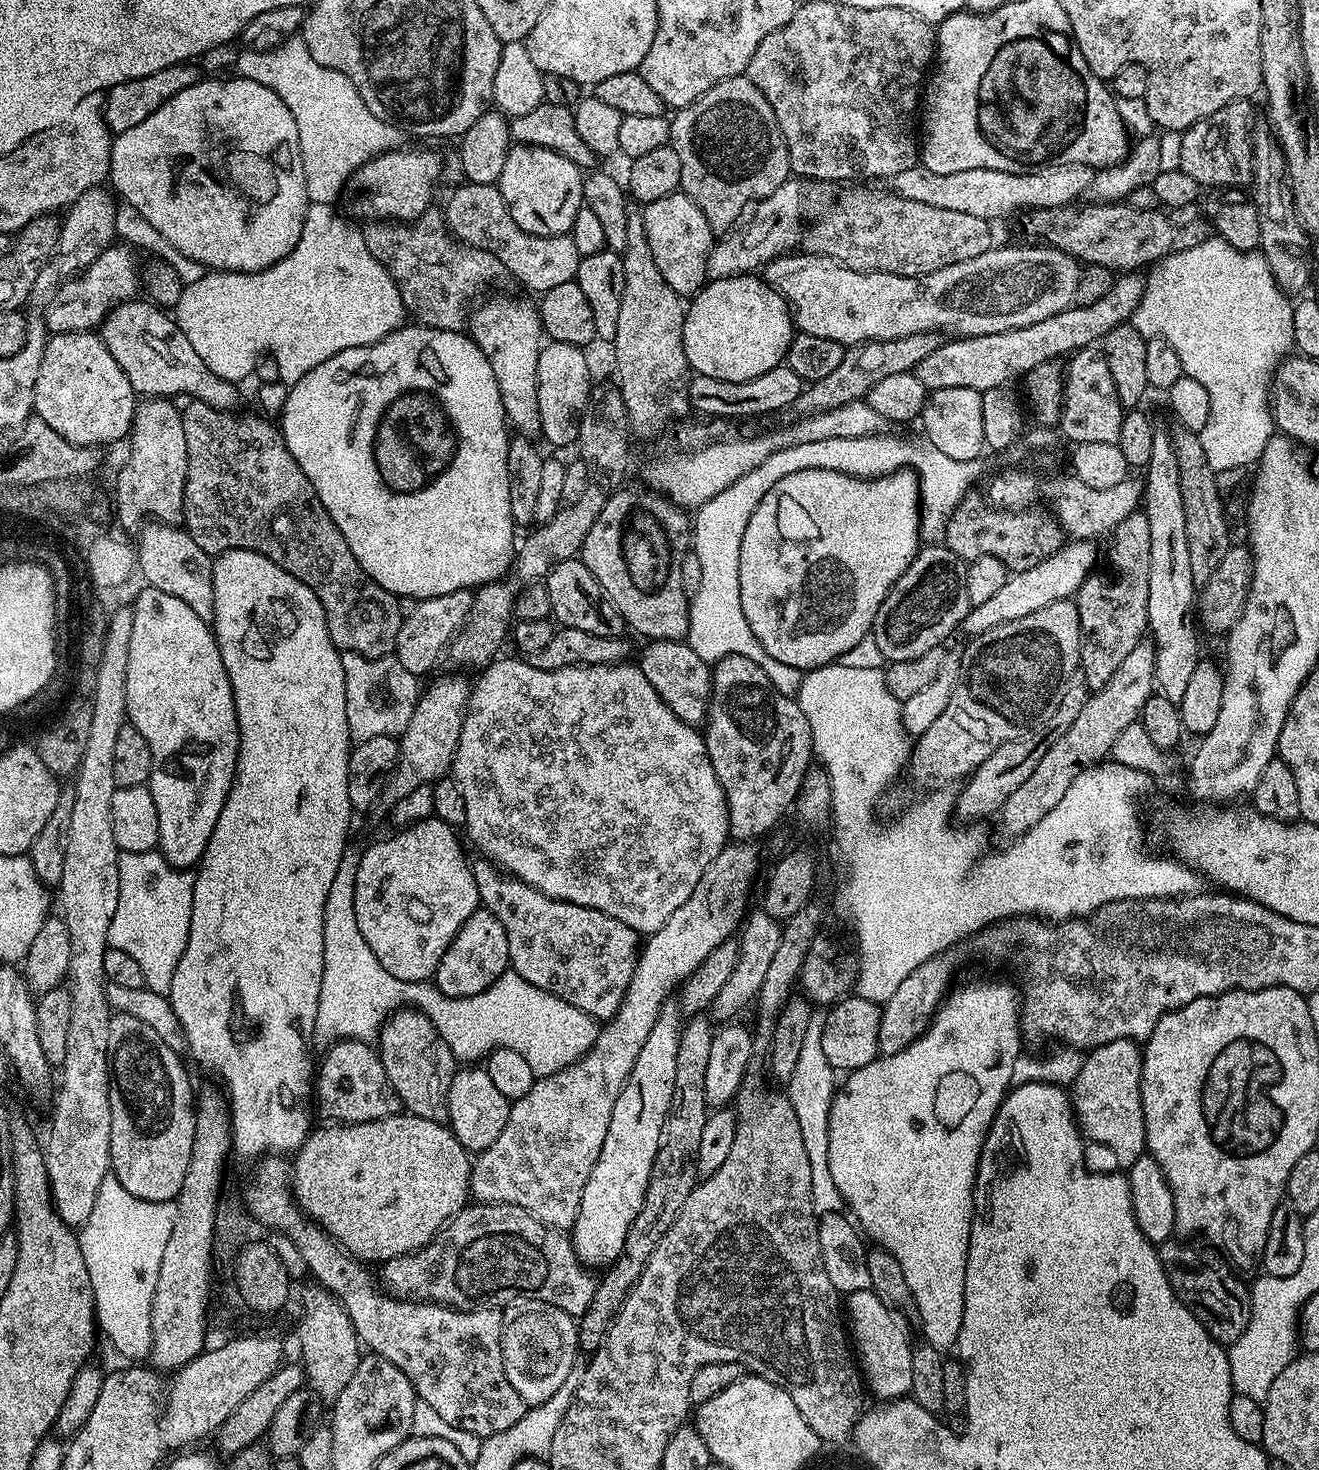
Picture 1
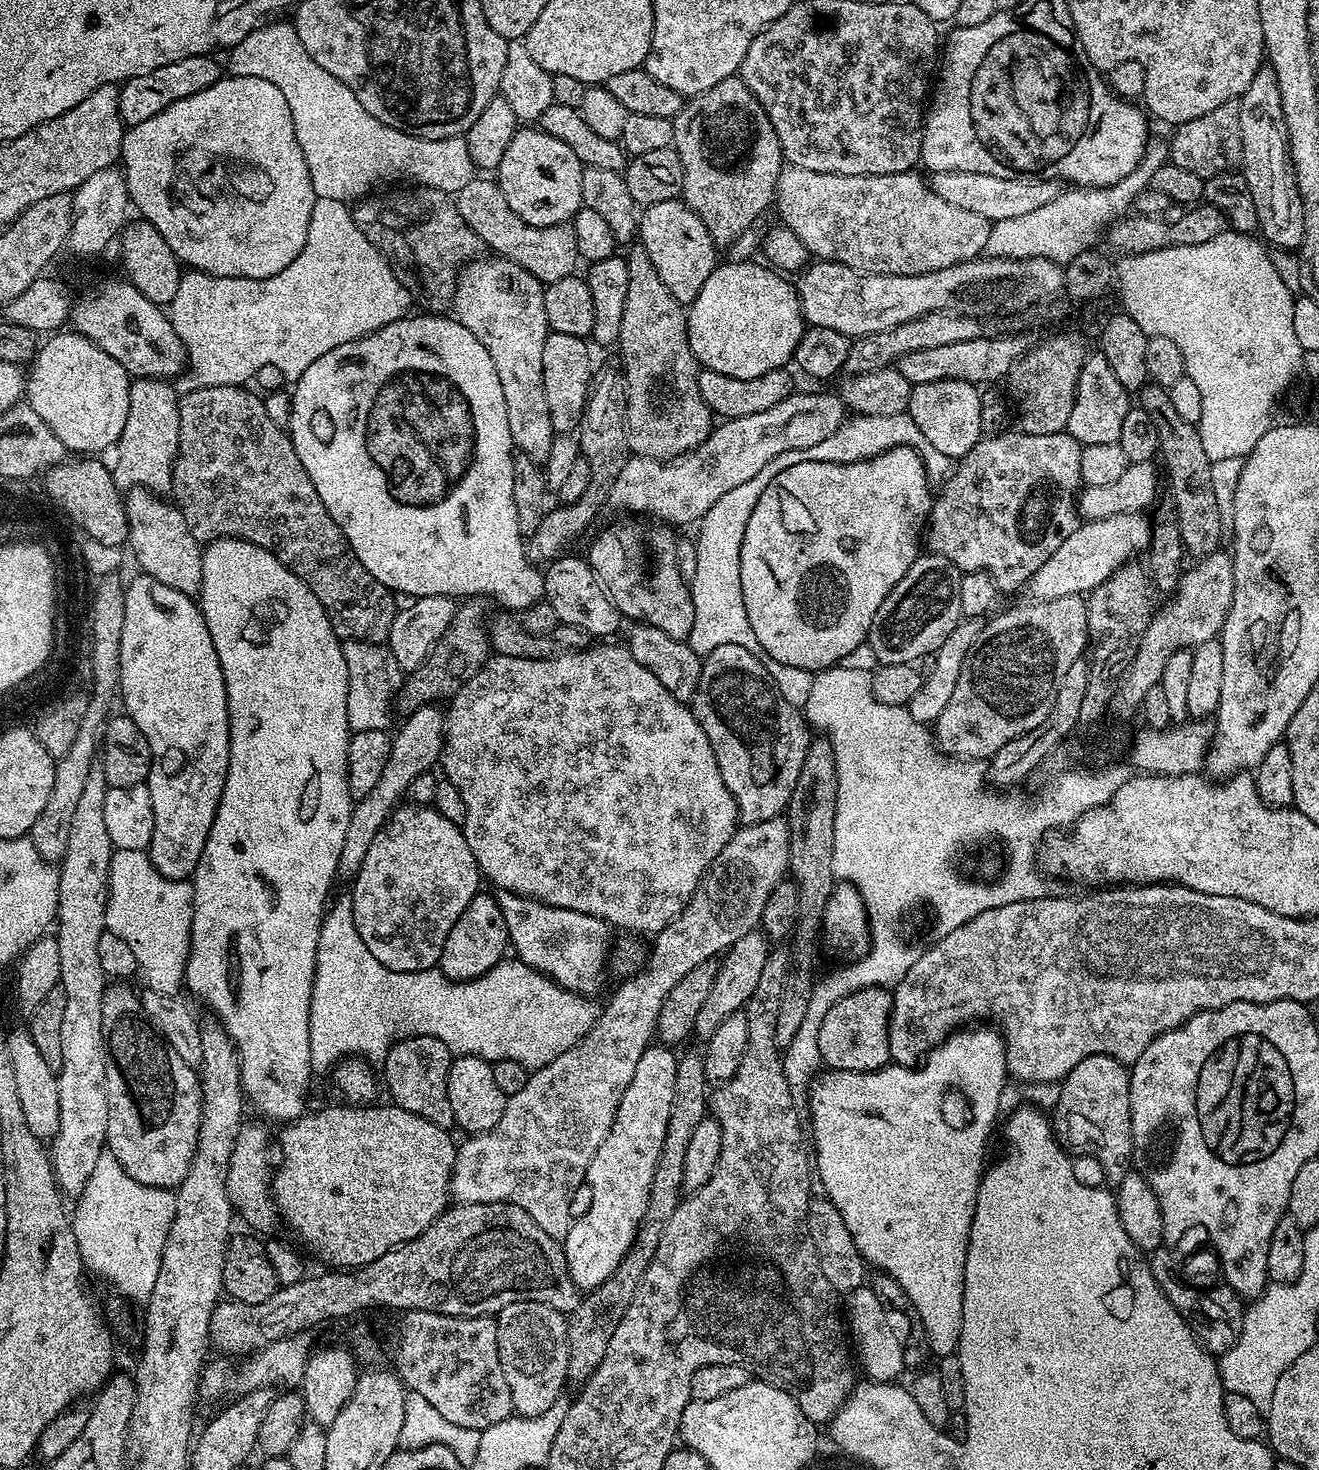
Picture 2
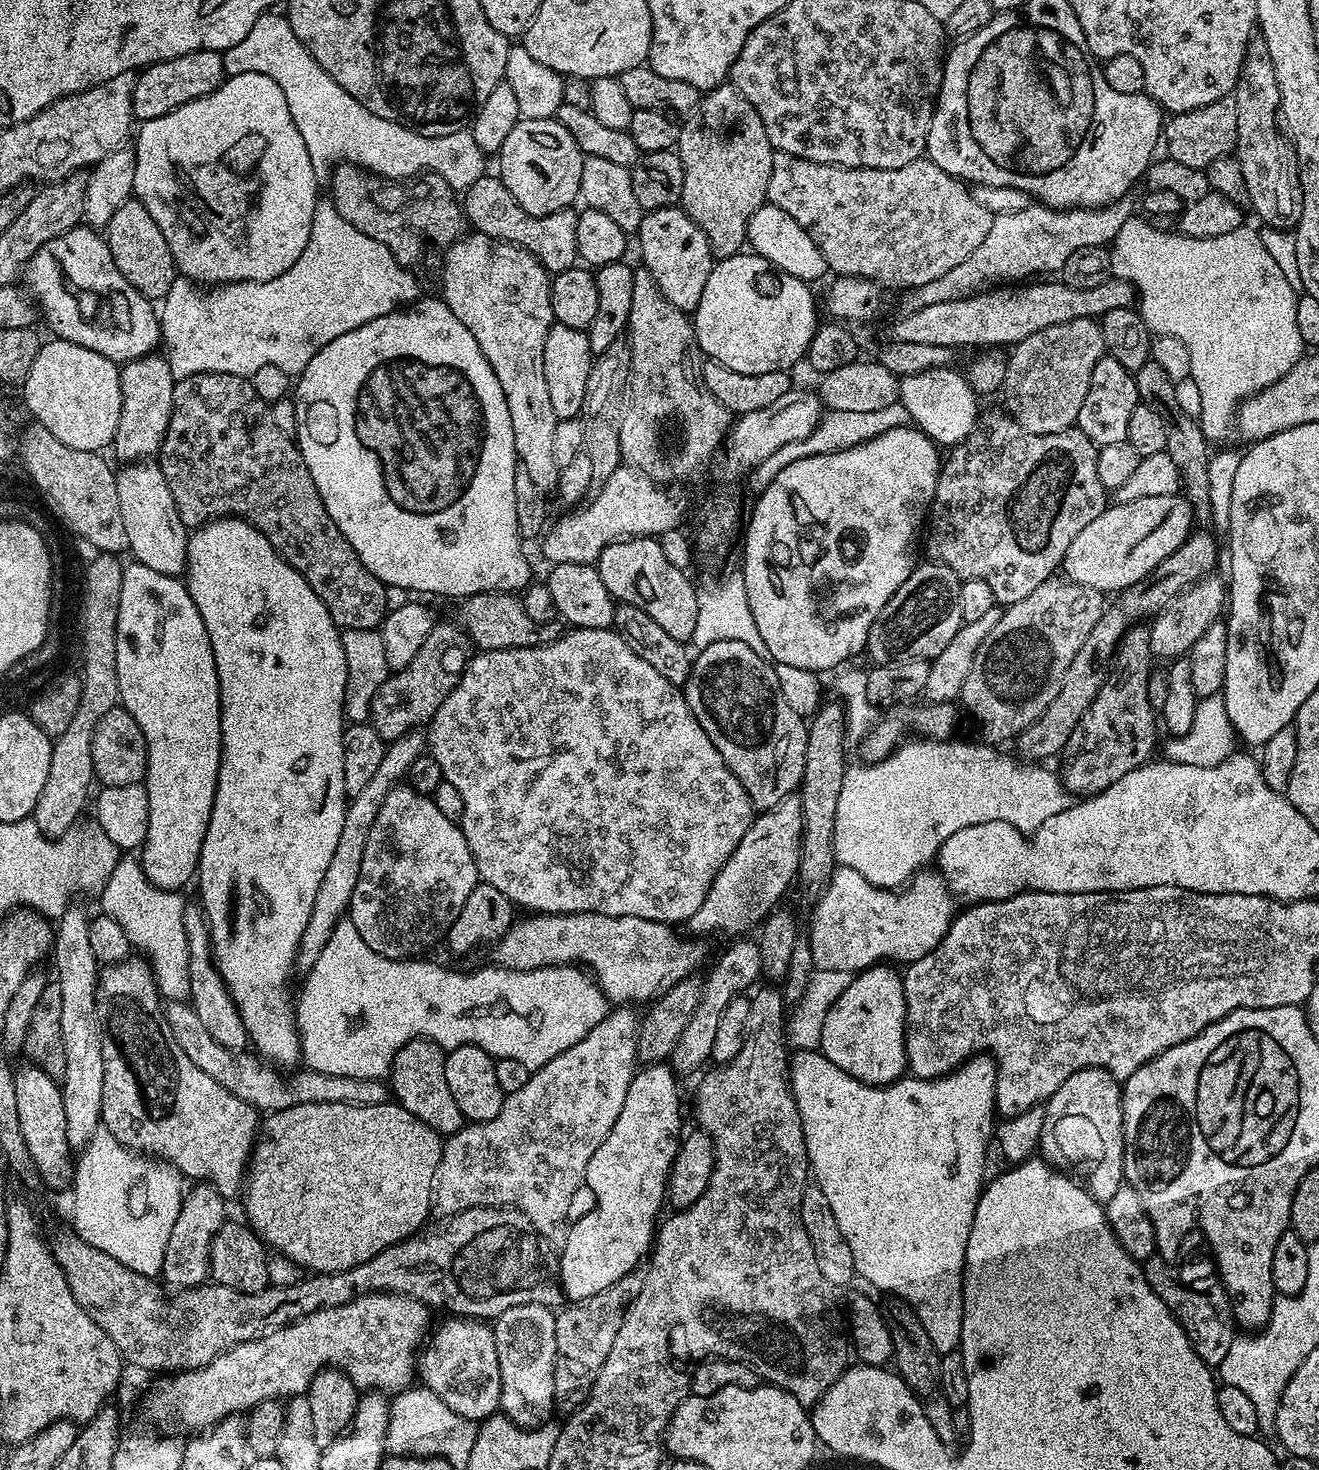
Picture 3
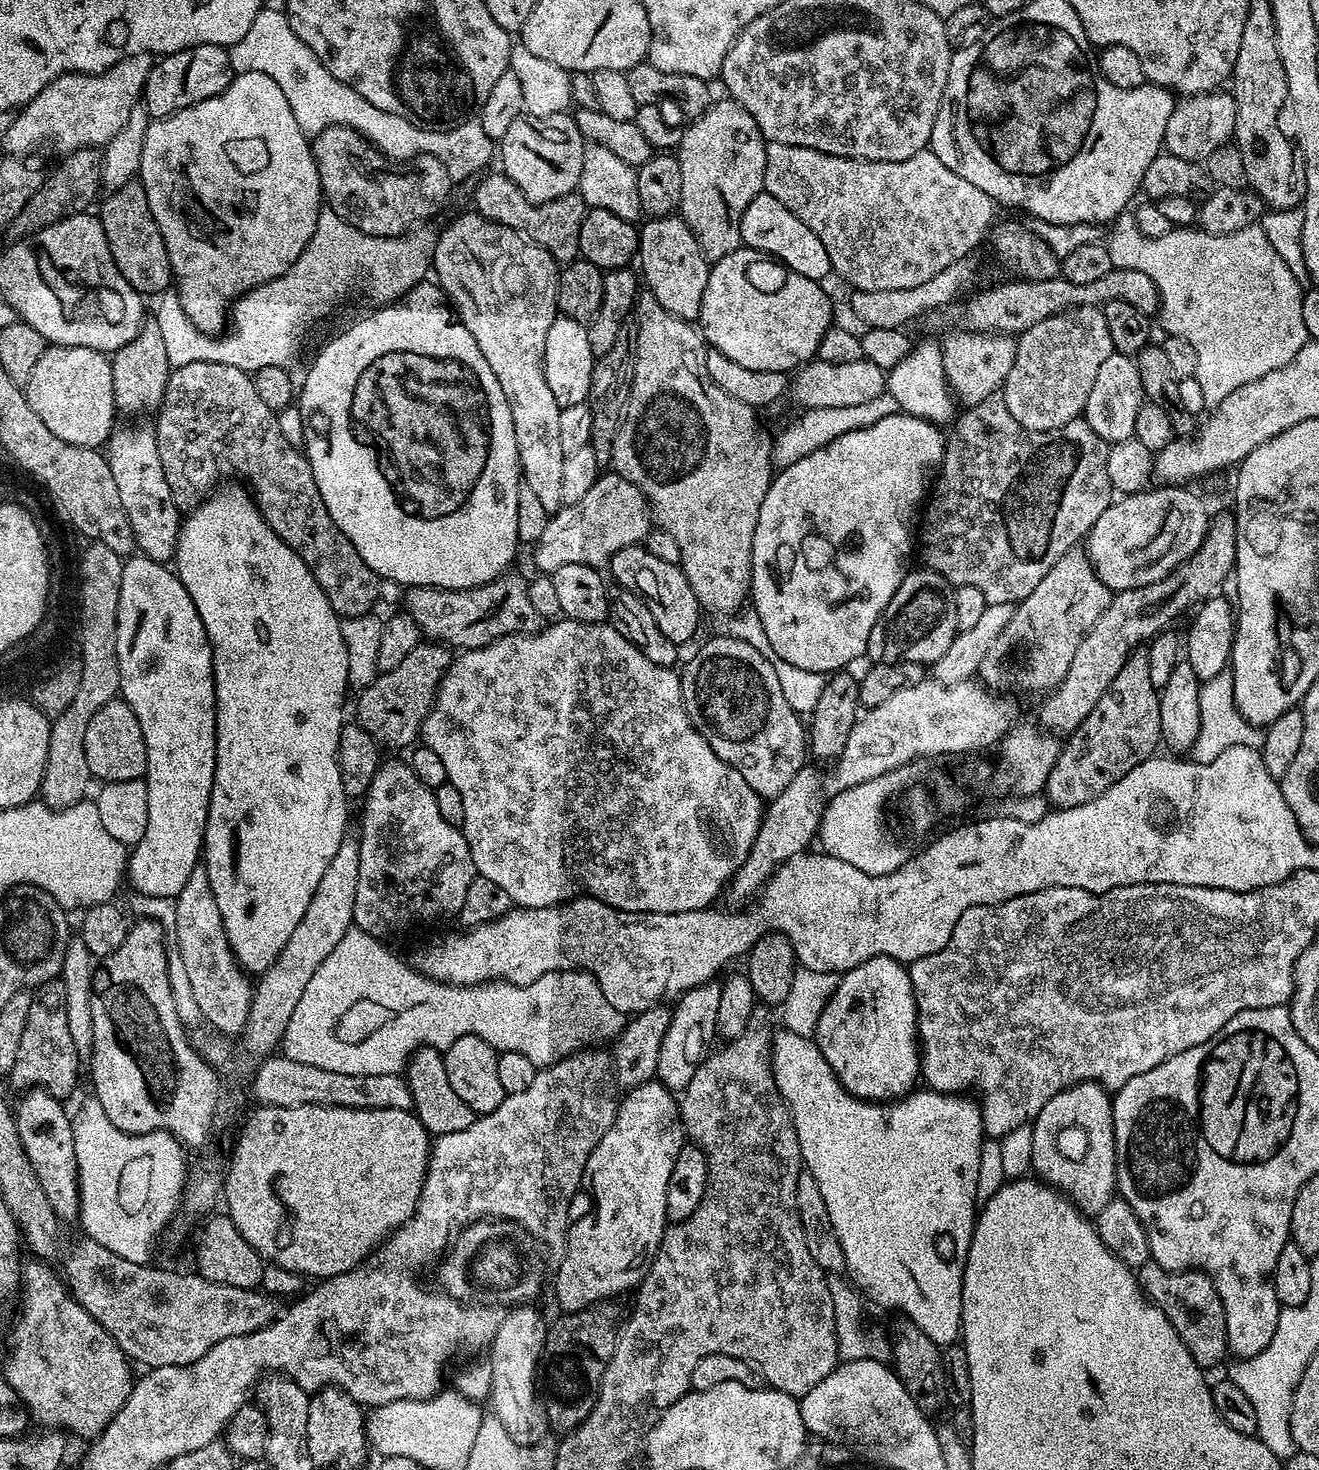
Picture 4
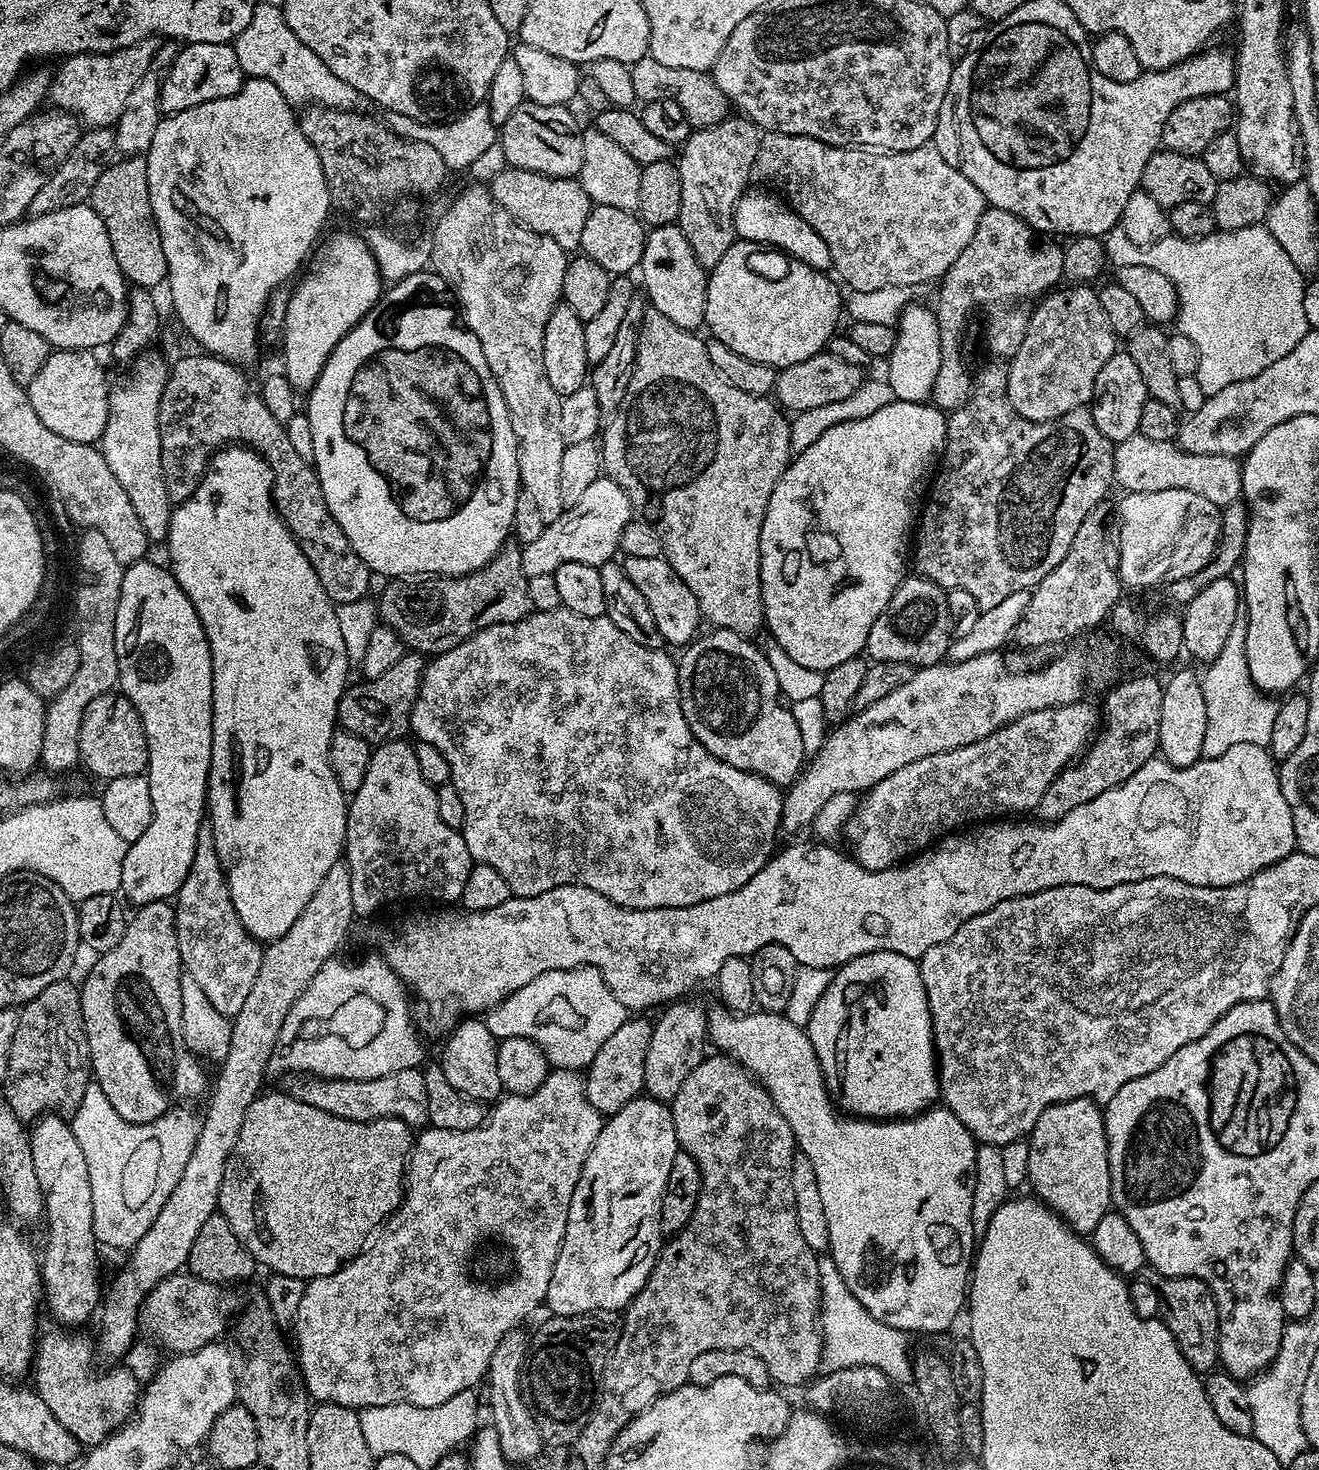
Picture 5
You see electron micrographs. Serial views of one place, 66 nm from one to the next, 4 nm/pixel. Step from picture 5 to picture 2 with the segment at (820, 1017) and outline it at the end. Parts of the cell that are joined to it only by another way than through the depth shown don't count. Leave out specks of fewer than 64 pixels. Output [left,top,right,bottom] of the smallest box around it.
[818,988,892,1072]

